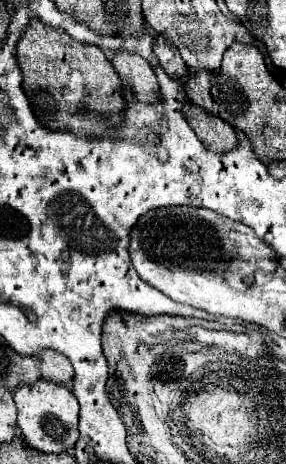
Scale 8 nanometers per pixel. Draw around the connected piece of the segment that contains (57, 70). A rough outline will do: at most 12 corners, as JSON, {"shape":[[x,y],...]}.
{"shape":[[32,19],[16,45],[42,125],[114,133],[126,103],[100,47]]}

